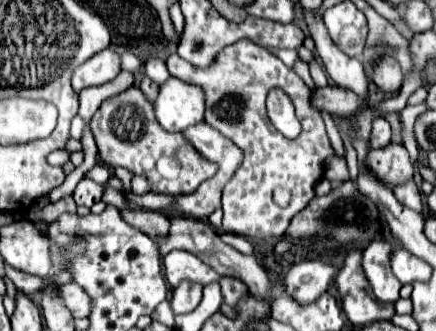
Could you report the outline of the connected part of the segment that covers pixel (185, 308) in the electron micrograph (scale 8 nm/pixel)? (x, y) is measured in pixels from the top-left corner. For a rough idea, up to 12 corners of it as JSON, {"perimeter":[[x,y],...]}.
{"perimeter":[[181,283],[173,289],[171,307],[179,313],[193,311],[201,301],[199,283]]}

